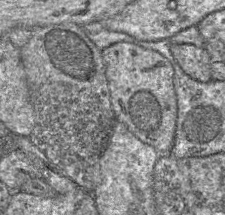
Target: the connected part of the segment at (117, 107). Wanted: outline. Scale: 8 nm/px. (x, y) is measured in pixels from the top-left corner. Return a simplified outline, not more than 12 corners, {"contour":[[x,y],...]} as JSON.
{"contour":[[130,42],[102,50],[112,108],[140,141],[169,154],[174,68]]}

